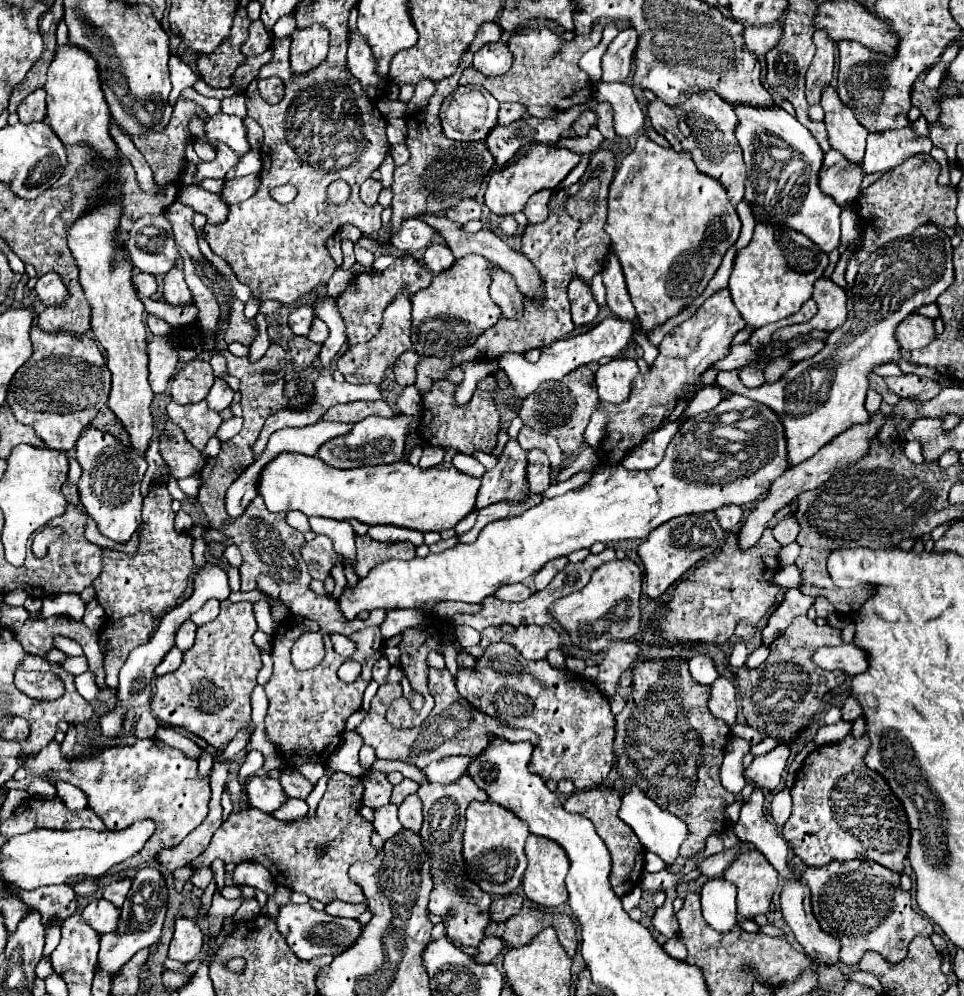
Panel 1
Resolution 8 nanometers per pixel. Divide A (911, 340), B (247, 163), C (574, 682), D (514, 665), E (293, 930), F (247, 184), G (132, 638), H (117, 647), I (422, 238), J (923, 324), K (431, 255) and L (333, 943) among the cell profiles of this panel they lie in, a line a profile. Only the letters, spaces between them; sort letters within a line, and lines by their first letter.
A J
B
C D
E L
F
G H
I
K

